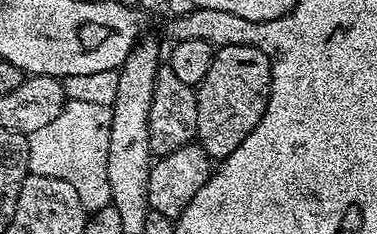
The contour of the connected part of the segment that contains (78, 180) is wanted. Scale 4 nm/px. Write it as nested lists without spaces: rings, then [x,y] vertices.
[[[71,101],[62,114],[41,130],[28,136],[28,171],[33,176],[62,178],[77,190],[85,211],[109,207],[110,190],[107,162],[112,111],[89,102]]]

